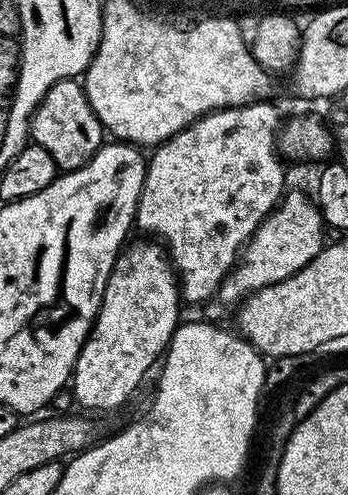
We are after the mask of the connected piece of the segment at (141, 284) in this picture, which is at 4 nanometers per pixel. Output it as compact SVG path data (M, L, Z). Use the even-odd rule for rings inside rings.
M140 241L144 242L136 242L133 246L131 243L116 259L106 280L100 311L96 313L96 323L92 325L92 331L80 349L76 368L72 371L70 390L76 393L77 400L88 410L118 409L139 388L140 381L148 374L148 369L157 365L158 359L167 351L173 332L182 322L182 295L171 258L161 247L160 250L156 247L159 245L155 241Z

